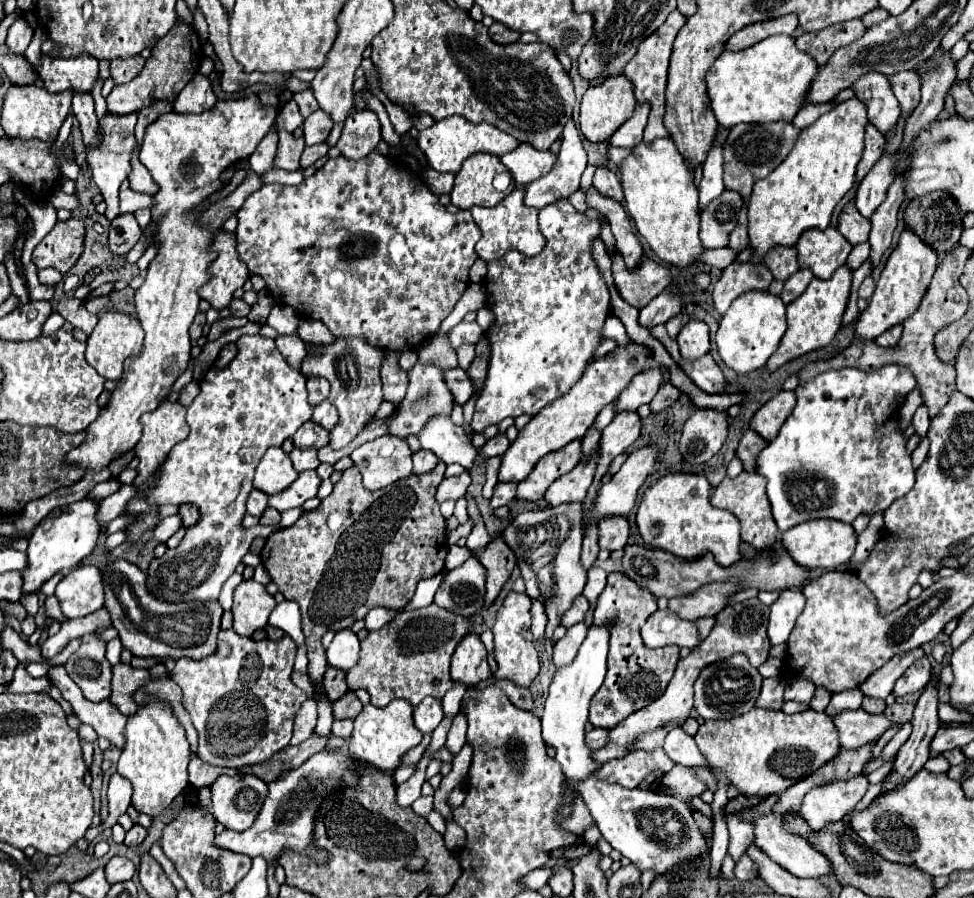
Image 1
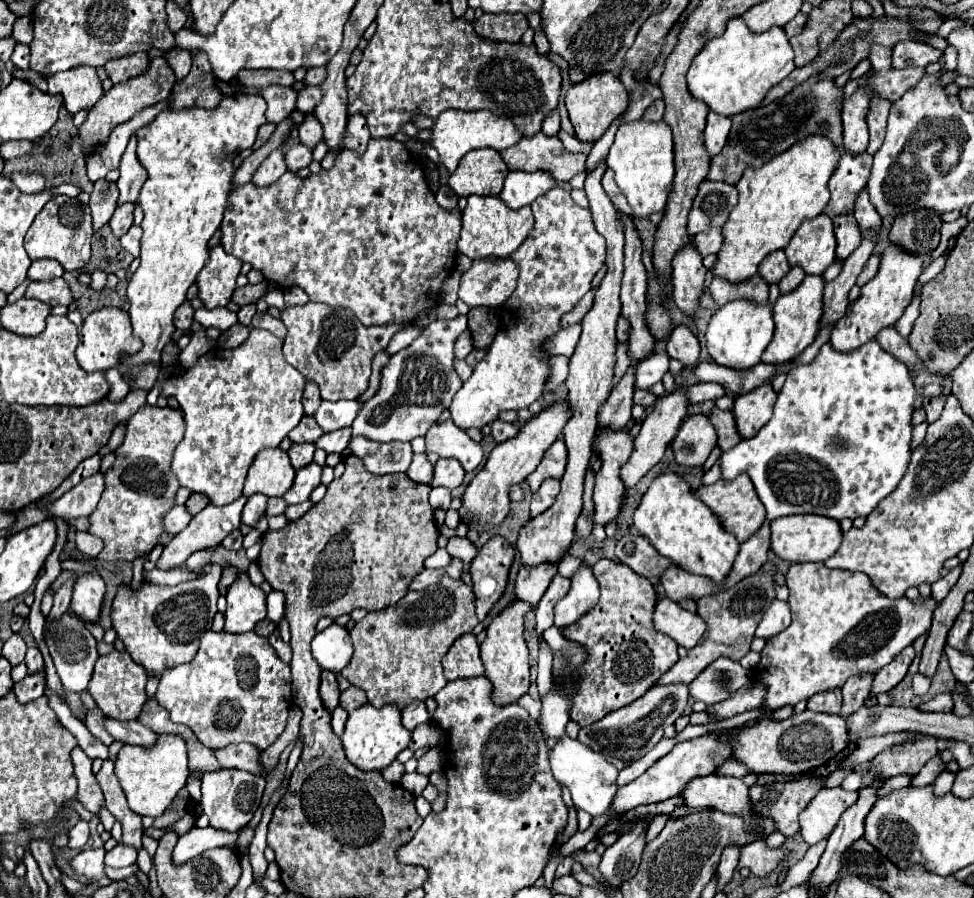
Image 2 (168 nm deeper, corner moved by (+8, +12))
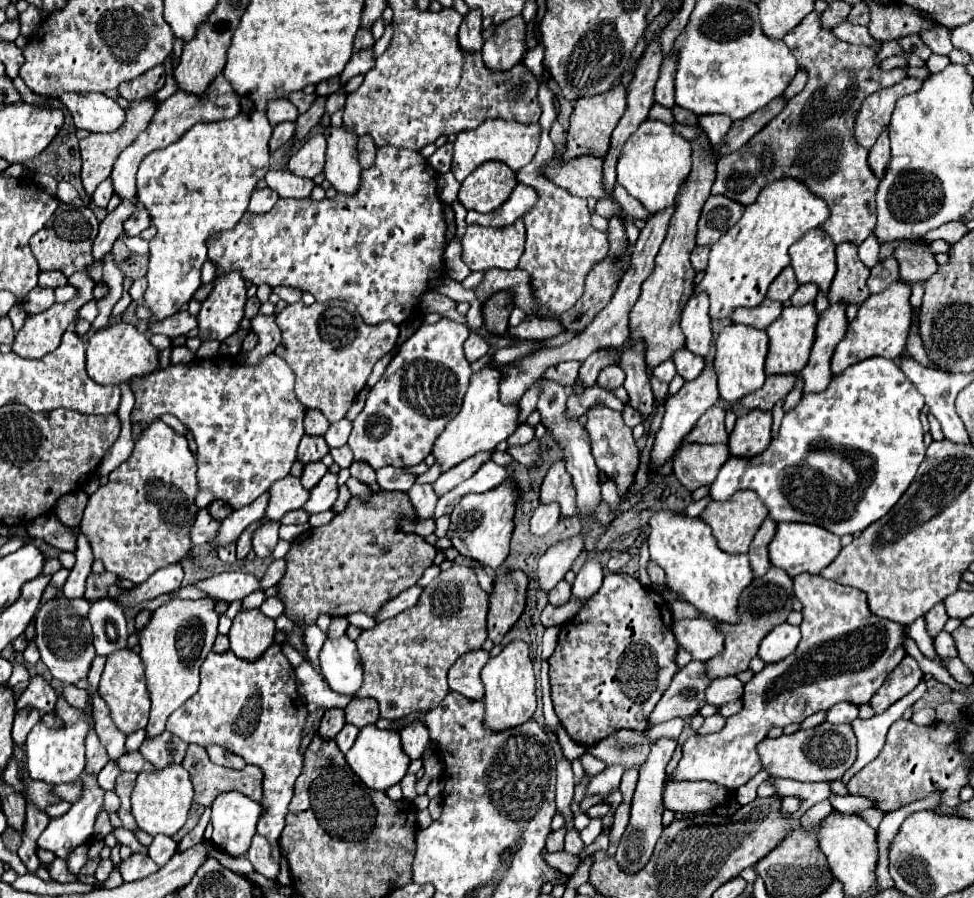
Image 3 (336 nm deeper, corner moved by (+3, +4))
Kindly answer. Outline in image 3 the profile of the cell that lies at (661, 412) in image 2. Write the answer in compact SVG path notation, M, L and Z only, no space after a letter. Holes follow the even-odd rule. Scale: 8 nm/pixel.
M707 363L705 369L701 371L701 375L693 381L689 381L687 385L683 385L679 389L677 395L669 397L667 403L665 403L665 417L663 417L663 423L661 423L661 429L655 437L655 445L653 445L653 451L651 451L651 459L653 459L653 465L659 467L663 461L667 461L677 445L681 443L681 439L693 429L693 425L697 423L697 419L709 409L715 405L715 401L719 399L719 391L717 391L717 371L713 367L713 363Z

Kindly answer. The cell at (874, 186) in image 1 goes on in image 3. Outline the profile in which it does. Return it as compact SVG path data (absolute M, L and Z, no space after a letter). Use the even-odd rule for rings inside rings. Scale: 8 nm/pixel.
M871 235L867 237L861 247L859 247L859 259L865 263L865 267L875 267L877 265L877 255L879 255L879 245L877 245L877 239Z

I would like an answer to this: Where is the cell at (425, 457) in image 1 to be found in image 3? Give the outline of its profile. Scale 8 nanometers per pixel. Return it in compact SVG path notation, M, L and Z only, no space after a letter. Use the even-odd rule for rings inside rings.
M413 485L413 489L407 493L411 499L411 505L415 509L415 517L419 521L425 519L435 519L435 505L437 505L437 495L433 493L433 487L427 485Z

